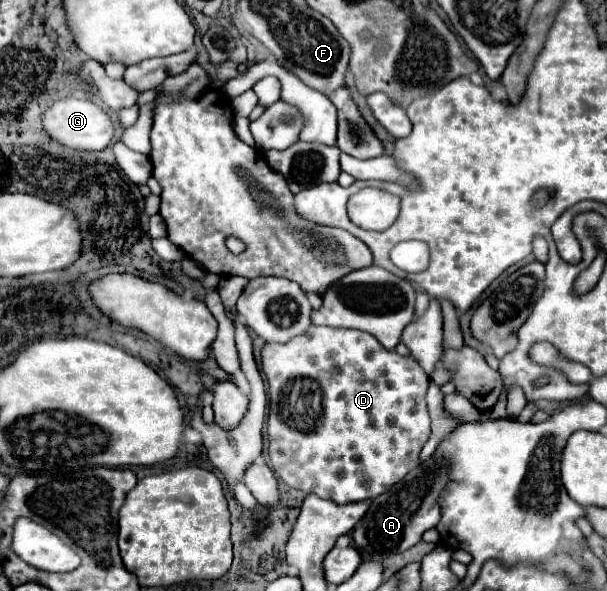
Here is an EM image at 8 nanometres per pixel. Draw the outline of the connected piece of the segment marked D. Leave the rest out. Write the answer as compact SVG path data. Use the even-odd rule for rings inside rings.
M312 325L304 335L298 335L296 339L290 339L288 343L266 343L262 347L262 371L268 379L268 397L270 397L270 413L268 413L268 441L270 441L270 461L276 477L280 477L288 487L300 489L306 495L316 493L322 499L330 499L338 505L344 503L358 503L366 499L376 499L378 495L386 493L392 485L396 485L408 471L412 471L420 461L420 451L424 443L428 441L430 427L428 427L428 409L426 409L426 391L430 385L428 373L416 363L414 357L398 355L396 351L388 351L380 345L380 341L364 331L356 329L334 329L334 327L316 327Z

